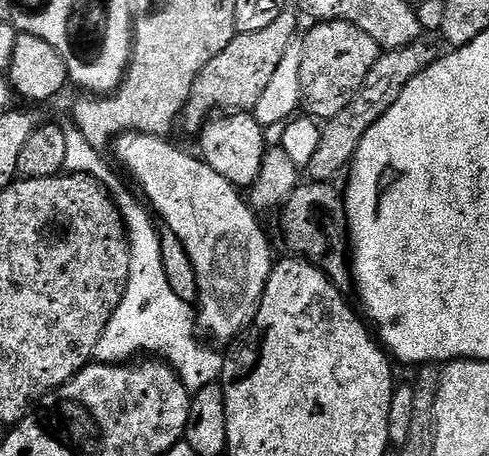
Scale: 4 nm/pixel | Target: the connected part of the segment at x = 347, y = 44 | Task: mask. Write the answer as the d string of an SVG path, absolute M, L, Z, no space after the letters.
M318 21L301 40L302 60L300 61L300 93L302 94L301 110L307 116L318 121L336 117L348 101L364 85L364 77L376 65L380 49L364 29L356 29L348 21Z

